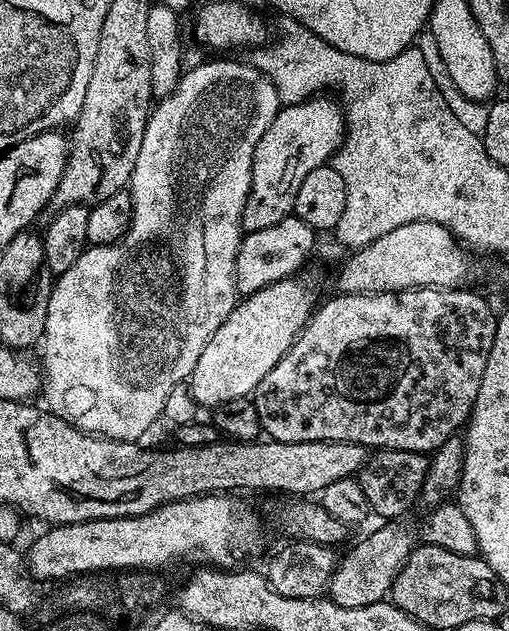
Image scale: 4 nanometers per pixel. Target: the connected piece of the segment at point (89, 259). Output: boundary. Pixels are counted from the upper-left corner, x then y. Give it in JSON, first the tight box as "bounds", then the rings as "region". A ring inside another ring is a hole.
{"bounds":[42,60,281,441],"region":[[[208,60],[205,64],[196,64],[181,75],[178,86],[170,95],[163,97],[153,107],[146,130],[142,134],[142,150],[138,150],[138,162],[134,166],[134,174],[130,191],[132,193],[132,218],[128,231],[115,244],[94,244],[84,249],[84,253],[70,266],[70,270],[59,273],[55,277],[50,294],[50,306],[46,314],[46,326],[42,349],[42,397],[47,411],[53,412],[67,424],[91,432],[93,436],[105,436],[108,440],[139,441],[140,435],[157,419],[163,417],[164,407],[170,392],[179,384],[191,377],[194,366],[198,366],[198,358],[202,350],[206,350],[206,342],[214,338],[214,330],[226,322],[230,310],[238,303],[236,279],[234,278],[234,262],[238,258],[238,246],[242,229],[242,214],[250,194],[252,185],[252,167],[254,166],[254,150],[270,127],[270,122],[280,113],[281,103],[274,82],[266,74],[262,74],[251,63],[240,60]]]}

